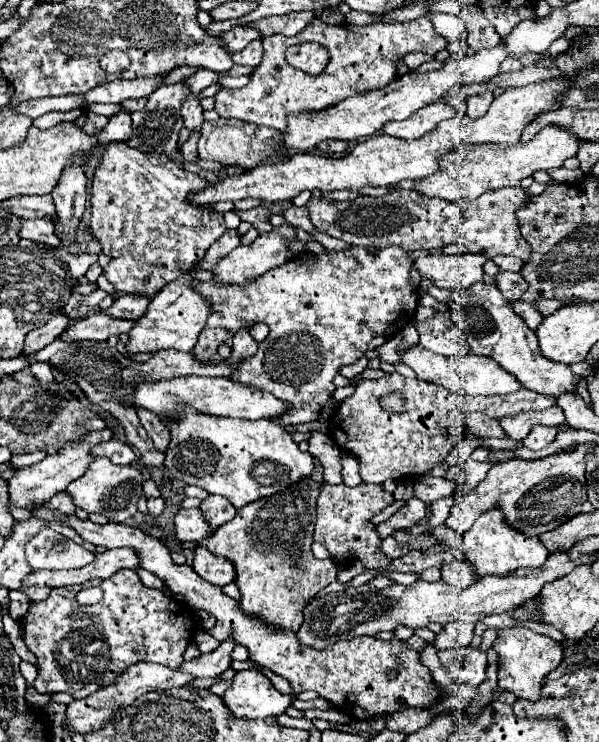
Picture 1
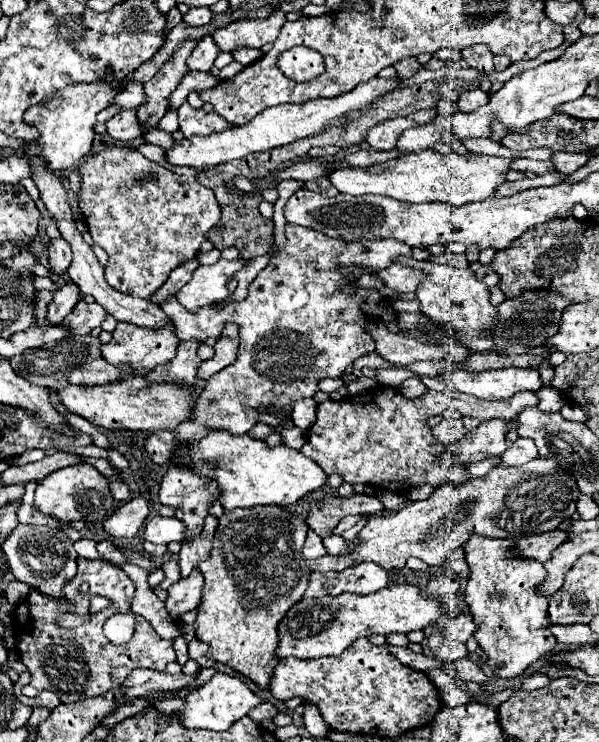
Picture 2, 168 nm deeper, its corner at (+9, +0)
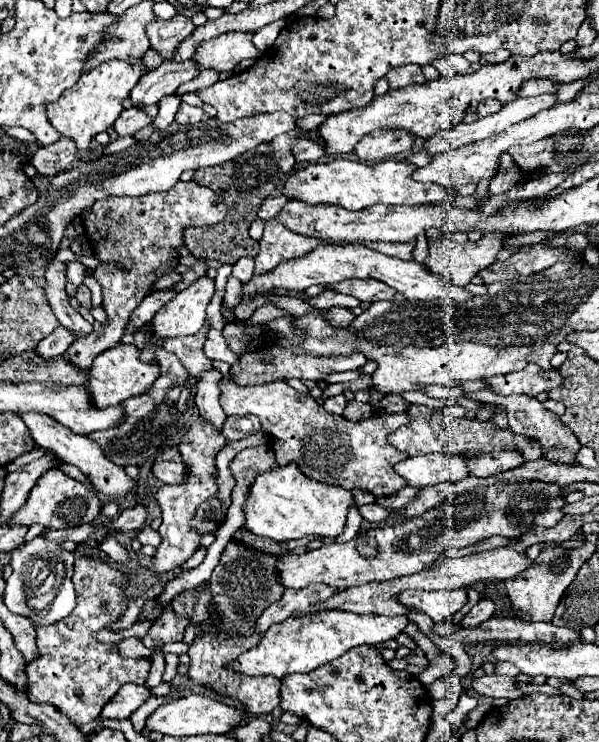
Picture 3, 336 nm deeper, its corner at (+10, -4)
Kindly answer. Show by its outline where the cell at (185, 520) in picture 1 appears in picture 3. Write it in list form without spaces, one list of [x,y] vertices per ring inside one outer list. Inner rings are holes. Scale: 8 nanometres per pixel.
[[[144,526],[144,528],[140,530],[138,540],[140,540],[142,544],[152,544],[152,546],[160,546],[160,544],[162,544],[162,536],[160,536],[156,530],[152,530],[150,526]]]

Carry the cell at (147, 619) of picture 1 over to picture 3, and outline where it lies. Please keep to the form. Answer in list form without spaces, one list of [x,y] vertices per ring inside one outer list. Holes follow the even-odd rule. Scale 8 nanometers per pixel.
[[[80,556],[74,564],[72,580],[78,596],[76,610],[60,622],[36,628],[38,656],[26,666],[26,694],[30,702],[52,704],[66,714],[74,726],[82,726],[96,720],[104,704],[120,690],[120,686],[128,682],[144,684],[152,660],[120,656],[120,642],[102,644],[96,638],[98,630],[108,630],[108,626],[116,624],[124,616],[128,608],[128,596],[124,594],[128,576],[102,562],[98,556]]]

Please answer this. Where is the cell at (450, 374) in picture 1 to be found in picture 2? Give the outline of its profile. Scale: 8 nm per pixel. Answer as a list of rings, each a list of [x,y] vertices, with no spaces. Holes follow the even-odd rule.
[[[451,368],[441,376],[453,382],[459,392],[483,400],[501,400],[501,398],[511,398],[521,390],[537,392],[543,388],[537,368],[501,368],[501,370],[485,370],[485,372]]]

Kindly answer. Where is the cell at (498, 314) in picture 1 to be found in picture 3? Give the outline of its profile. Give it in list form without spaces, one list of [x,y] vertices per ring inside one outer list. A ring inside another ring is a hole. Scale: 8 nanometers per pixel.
[[[320,244],[320,248],[312,250],[312,254],[304,256],[302,260],[294,260],[288,264],[280,264],[280,268],[274,268],[266,276],[254,276],[250,284],[244,284],[242,296],[250,296],[258,290],[268,288],[288,288],[288,290],[306,290],[312,284],[330,286],[348,278],[374,278],[380,280],[398,292],[404,294],[408,300],[454,300],[454,302],[468,302],[474,298],[472,292],[468,292],[464,286],[452,286],[446,278],[438,276],[436,272],[428,270],[424,264],[416,260],[400,260],[394,256],[386,256],[380,252],[374,252],[362,244]]]

